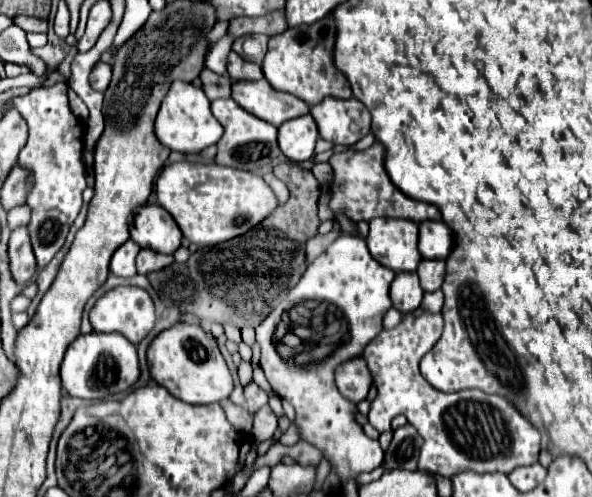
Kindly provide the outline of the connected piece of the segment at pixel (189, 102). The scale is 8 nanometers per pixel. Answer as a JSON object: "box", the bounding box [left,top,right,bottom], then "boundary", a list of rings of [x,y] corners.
{"box":[155,82,223,154],"boundary":[[[173,82],[167,96],[163,98],[161,110],[157,114],[155,134],[157,134],[159,142],[171,150],[177,150],[183,154],[197,154],[203,148],[217,144],[219,138],[223,136],[223,128],[211,114],[209,100],[201,88],[197,88],[189,82]]]}

